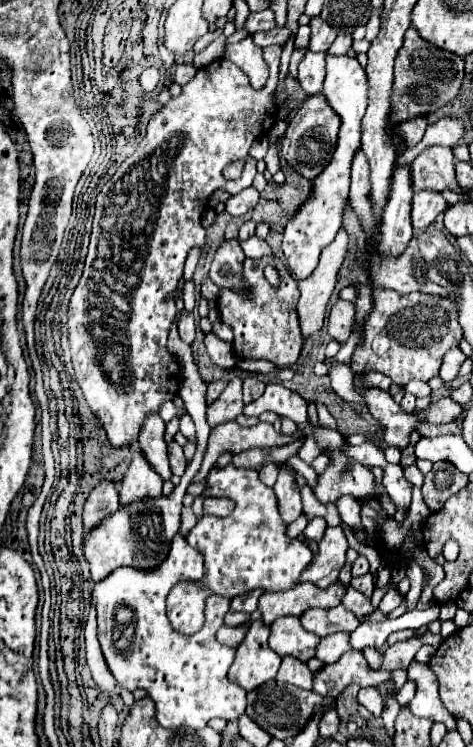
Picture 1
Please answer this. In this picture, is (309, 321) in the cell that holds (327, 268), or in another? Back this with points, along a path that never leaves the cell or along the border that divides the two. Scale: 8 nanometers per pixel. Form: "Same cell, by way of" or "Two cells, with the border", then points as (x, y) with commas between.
Same cell, by way of (311, 295)

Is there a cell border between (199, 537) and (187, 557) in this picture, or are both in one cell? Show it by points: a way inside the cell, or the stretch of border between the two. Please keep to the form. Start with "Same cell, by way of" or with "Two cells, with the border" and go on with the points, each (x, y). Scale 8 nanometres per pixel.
Two cells, with the border (186, 538), (186, 541), (203, 555), (205, 573), (200, 582), (188, 581), (174, 585), (167, 598), (167, 608)

